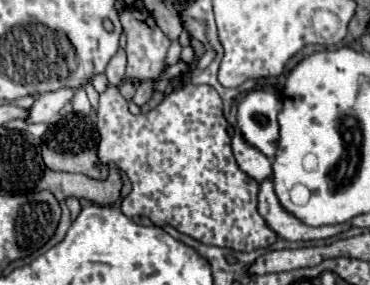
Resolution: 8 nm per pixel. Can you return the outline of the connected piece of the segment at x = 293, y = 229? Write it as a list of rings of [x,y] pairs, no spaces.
[[[265,179],[259,189],[259,213],[261,217],[269,223],[269,227],[279,233],[279,237],[287,241],[315,241],[315,239],[329,239],[333,235],[339,235],[347,231],[351,225],[341,223],[341,225],[321,225],[321,227],[309,227],[295,215],[283,209],[279,203],[275,189],[273,189],[273,179]]]

